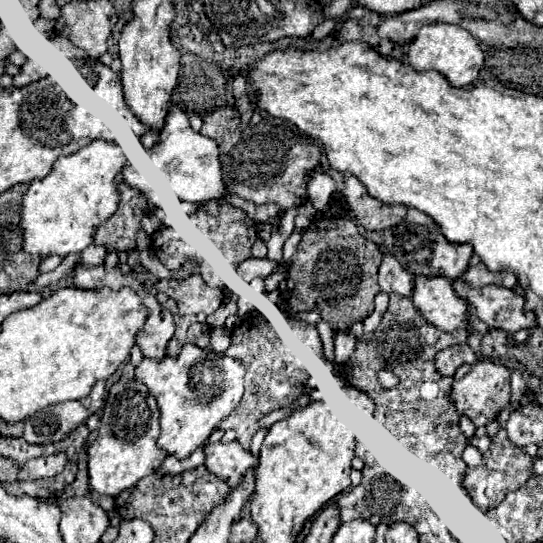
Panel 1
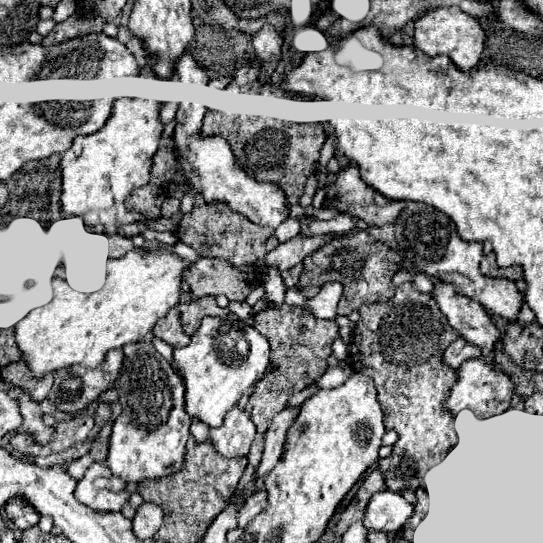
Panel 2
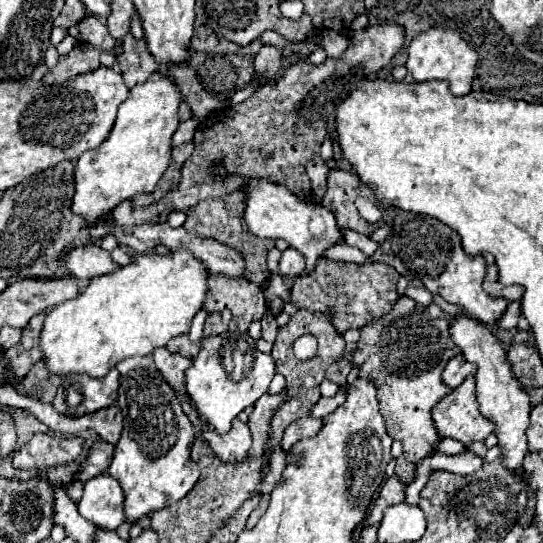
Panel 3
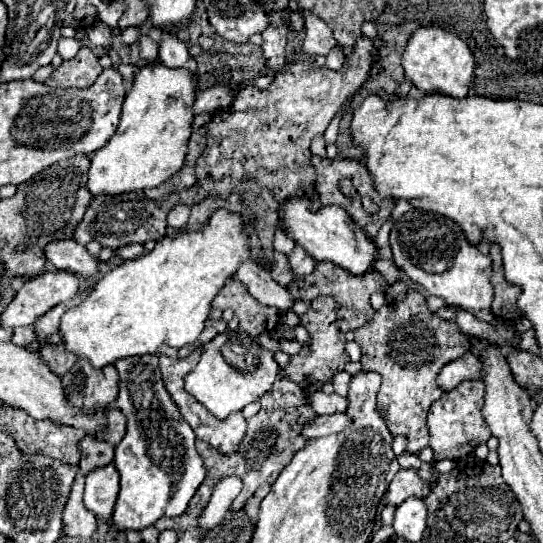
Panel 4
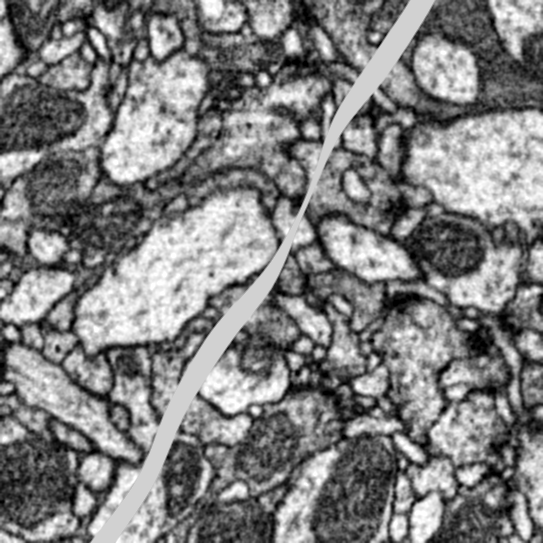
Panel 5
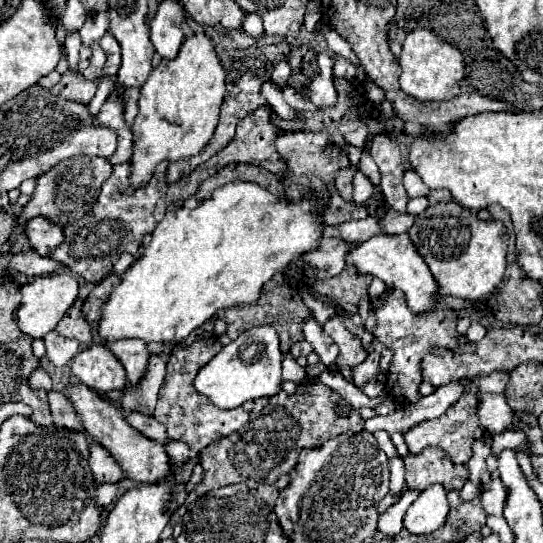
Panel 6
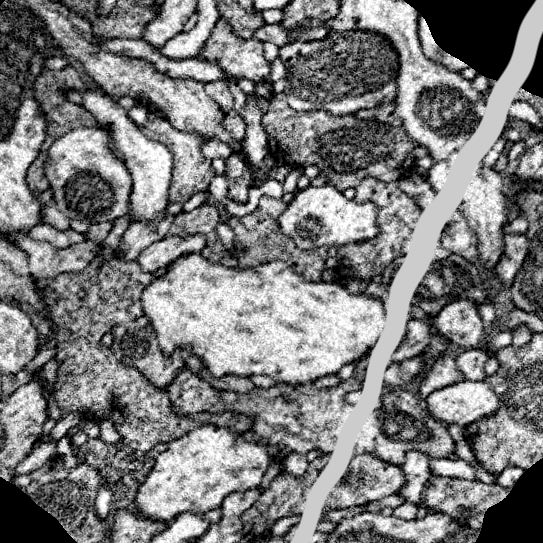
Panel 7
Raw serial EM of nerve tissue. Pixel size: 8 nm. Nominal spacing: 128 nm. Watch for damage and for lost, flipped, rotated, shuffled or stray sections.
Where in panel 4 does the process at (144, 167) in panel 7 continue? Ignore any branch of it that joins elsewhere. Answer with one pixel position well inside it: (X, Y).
(330, 234)

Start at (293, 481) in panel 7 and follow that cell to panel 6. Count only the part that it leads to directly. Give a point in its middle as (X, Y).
(67, 193)

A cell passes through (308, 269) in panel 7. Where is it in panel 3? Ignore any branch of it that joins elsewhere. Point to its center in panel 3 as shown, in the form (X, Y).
(246, 301)

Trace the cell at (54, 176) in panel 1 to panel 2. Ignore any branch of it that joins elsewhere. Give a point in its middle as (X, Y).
(98, 172)

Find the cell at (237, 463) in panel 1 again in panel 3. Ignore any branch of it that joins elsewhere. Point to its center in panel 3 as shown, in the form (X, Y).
(236, 447)

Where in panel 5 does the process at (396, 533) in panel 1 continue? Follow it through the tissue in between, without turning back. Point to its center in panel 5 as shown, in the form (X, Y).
(474, 522)

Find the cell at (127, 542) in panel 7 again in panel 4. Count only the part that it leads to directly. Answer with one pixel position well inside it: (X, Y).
(236, 16)

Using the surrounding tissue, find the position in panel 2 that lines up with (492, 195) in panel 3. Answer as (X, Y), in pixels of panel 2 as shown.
(494, 179)

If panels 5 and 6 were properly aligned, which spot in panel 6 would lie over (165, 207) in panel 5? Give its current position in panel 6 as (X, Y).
(172, 211)

